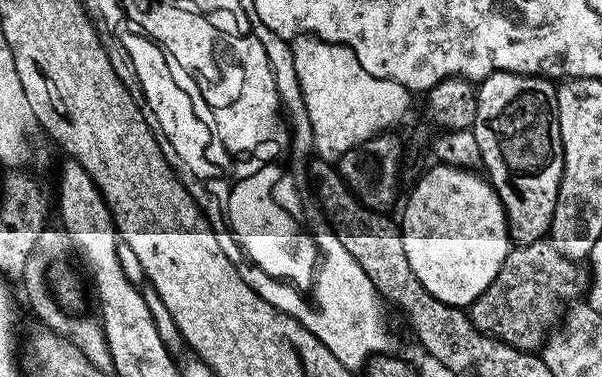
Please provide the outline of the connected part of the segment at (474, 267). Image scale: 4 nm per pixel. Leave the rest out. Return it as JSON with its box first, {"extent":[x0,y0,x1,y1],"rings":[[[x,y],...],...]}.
{"extent":[398,164,510,308],"rings":[[[436,164],[433,167],[433,170],[426,171],[417,180],[416,187],[413,188],[412,195],[409,196],[408,203],[404,206],[404,219],[399,219],[398,225],[400,227],[400,235],[402,236],[402,248],[406,248],[406,260],[410,260],[410,268],[414,268],[414,276],[418,276],[422,288],[426,288],[426,292],[430,292],[430,296],[434,296],[451,306],[468,308],[476,301],[479,294],[486,292],[486,288],[494,280],[494,276],[498,276],[498,268],[502,268],[502,264],[506,260],[510,249],[508,221],[504,215],[504,206],[500,202],[500,197],[492,189],[492,183],[488,181],[487,177],[480,175],[479,178],[479,173],[471,170],[460,170],[457,166]]]}

